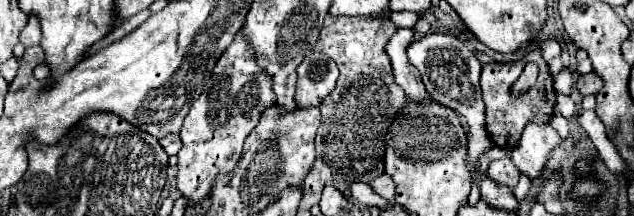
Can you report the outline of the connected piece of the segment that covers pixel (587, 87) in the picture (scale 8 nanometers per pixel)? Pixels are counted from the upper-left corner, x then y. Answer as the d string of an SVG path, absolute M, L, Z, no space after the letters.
M591 71L591 73L587 73L587 75L581 75L575 87L577 87L577 91L579 91L581 95L593 95L593 93L597 93L597 91L603 87L603 79L599 79L599 75L595 75L595 73Z

